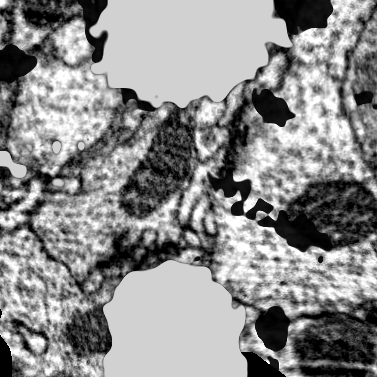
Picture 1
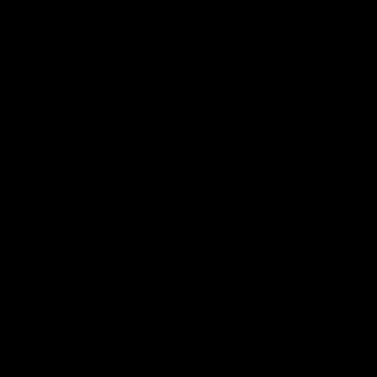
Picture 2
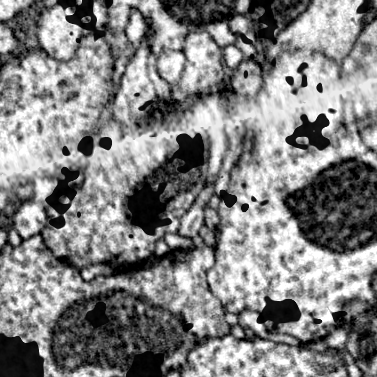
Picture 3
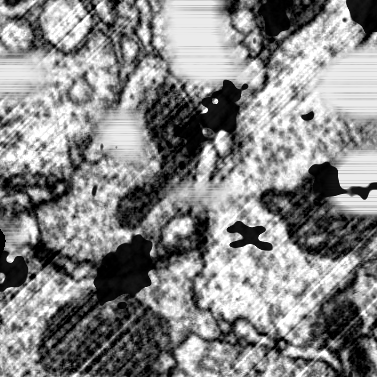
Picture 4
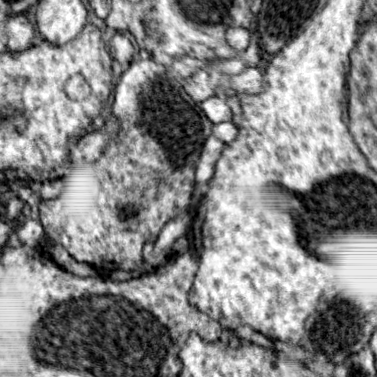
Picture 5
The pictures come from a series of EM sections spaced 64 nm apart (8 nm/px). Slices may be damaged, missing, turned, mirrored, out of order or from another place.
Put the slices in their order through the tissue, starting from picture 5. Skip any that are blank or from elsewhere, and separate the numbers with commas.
5, 4, 3, 1

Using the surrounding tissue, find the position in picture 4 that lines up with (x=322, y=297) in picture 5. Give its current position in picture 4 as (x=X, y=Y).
(x=320, y=291)

